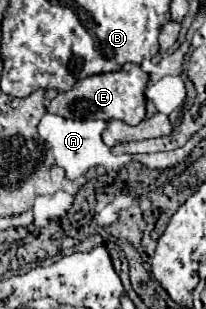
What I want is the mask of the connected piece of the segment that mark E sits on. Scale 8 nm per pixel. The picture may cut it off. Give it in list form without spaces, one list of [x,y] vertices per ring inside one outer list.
[[[124,64],[116,72],[96,74],[84,80],[78,80],[70,90],[58,92],[58,96],[48,104],[50,114],[58,114],[64,118],[96,118],[96,120],[122,120],[130,126],[136,126],[144,120],[146,114],[146,98],[144,88],[148,82],[148,74],[140,70],[138,64]]]

